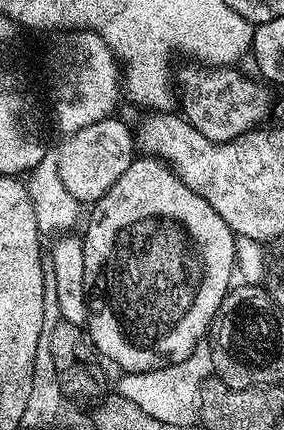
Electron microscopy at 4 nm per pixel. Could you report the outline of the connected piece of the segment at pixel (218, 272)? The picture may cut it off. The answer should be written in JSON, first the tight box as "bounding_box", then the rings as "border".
{"bounding_box":[82,157,235,372],"border":[[[153,157],[135,158],[134,162],[128,165],[128,169],[124,169],[120,181],[116,181],[116,185],[112,185],[112,189],[108,189],[108,193],[104,193],[104,197],[100,197],[97,203],[93,204],[91,211],[94,212],[91,213],[90,220],[86,223],[86,231],[84,230],[82,235],[84,281],[88,288],[90,305],[88,334],[90,340],[94,342],[99,356],[106,361],[111,359],[116,366],[122,367],[118,369],[123,372],[151,371],[184,361],[194,352],[194,348],[207,338],[210,325],[214,322],[214,315],[220,309],[226,292],[232,286],[235,261],[234,232],[226,224],[224,217],[220,217],[220,213],[216,213],[216,209],[212,209],[212,205],[208,205],[208,201],[204,201],[204,197],[192,193],[192,189],[188,189],[182,181],[174,178],[174,172],[162,160]]]}

